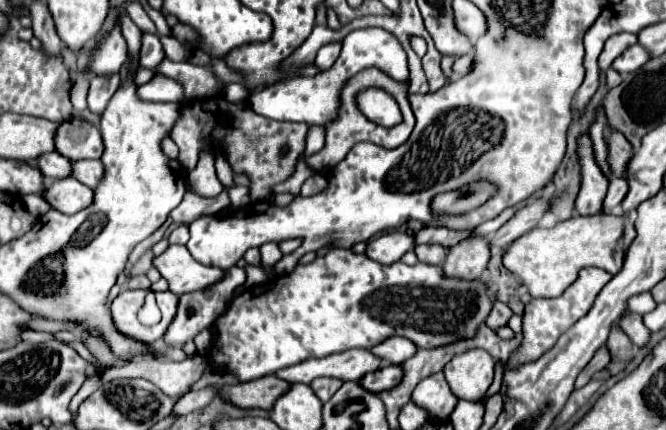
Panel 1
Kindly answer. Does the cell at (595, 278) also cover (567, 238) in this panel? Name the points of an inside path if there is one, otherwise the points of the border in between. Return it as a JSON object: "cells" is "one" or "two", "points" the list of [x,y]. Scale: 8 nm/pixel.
{"cells":"two","points":[[532,298],[552,299],[560,297],[563,291],[568,289],[569,285],[577,279],[579,271],[585,267],[600,267],[614,276]]}

